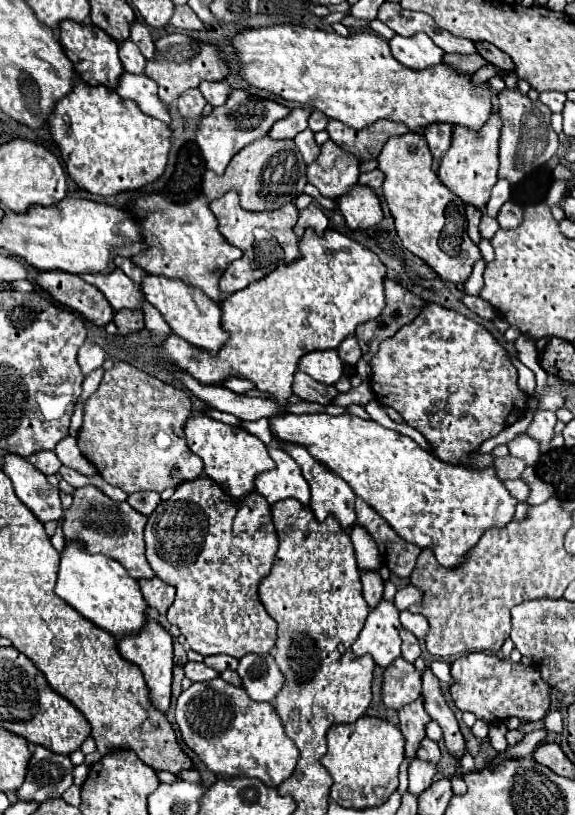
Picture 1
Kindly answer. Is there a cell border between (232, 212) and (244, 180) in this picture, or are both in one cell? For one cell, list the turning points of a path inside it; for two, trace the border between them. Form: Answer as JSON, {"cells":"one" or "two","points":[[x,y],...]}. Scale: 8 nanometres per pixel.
{"cells":"two","points":[[212,200],[219,199],[230,189],[235,189],[235,192],[238,192],[239,195],[240,205],[248,211],[271,211],[276,209]]}

